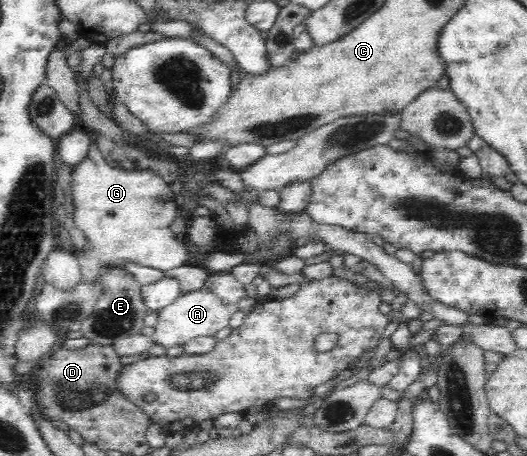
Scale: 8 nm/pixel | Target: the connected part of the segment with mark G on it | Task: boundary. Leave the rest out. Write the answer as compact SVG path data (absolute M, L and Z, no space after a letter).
M85 129L90 137L89 155L83 162L79 163L70 179L70 188L73 195L74 205L74 223L79 231L83 232L85 245L82 251L76 251L76 258L80 265L80 272L83 282L92 284L96 281L96 277L100 275L103 267L113 265L123 267L125 263L139 263L145 267L153 267L169 273L176 268L187 265L199 265L204 267L204 261L208 255L215 252L235 251L232 243L236 242L236 237L241 230L249 226L249 202L241 199L238 202L229 202L225 205L231 217L233 228L231 229L215 229L215 241L209 247L201 247L195 245L195 252L190 252L187 245L182 242L182 237L173 234L169 225L176 218L178 205L174 201L175 194L171 190L169 184L157 173L151 170L130 171L120 169L110 165L109 161L103 157L97 148L97 134L93 130Z

